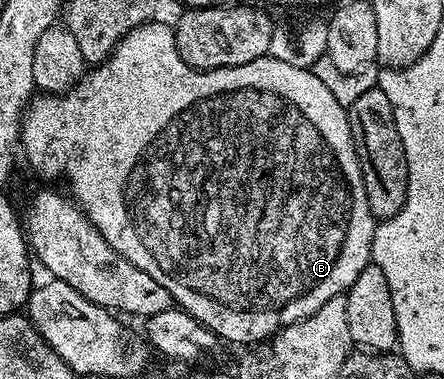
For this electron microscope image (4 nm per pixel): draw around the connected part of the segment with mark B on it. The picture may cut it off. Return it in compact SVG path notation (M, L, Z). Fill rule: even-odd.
M151 22L141 24L139 28L134 28L130 33L120 41L112 50L112 54L104 63L93 65L83 75L74 87L69 88L67 92L61 94L38 94L27 103L25 112L22 113L22 135L20 137L20 148L24 153L26 151L26 160L39 172L42 176L63 176L70 183L68 189L69 195L75 204L81 208L84 215L92 222L92 226L96 226L96 230L100 230L100 234L104 238L104 242L108 242L108 246L112 246L112 250L116 250L124 258L128 258L128 262L132 262L132 266L136 266L140 270L144 270L144 274L148 274L148 278L156 278L156 282L160 286L164 286L164 290L168 290L168 294L172 294L175 305L182 308L188 314L192 314L192 318L196 318L204 326L208 326L217 334L219 341L226 342L231 340L234 344L242 344L241 346L253 346L261 341L269 340L282 328L292 326L296 322L300 322L304 318L308 318L312 314L316 314L316 310L320 310L320 306L324 306L324 302L328 302L332 298L341 296L350 291L352 282L356 282L356 278L360 278L360 274L369 264L372 263L370 258L370 247L372 246L372 238L374 237L374 229L376 227L376 218L372 214L372 210L368 206L368 194L364 190L364 178L360 170L360 162L358 155L354 149L354 139L350 133L350 118L347 109L336 100L331 90L328 90L324 83L316 78L310 68L301 68L300 66L290 65L288 62L278 61L272 55L261 56L256 58L256 62L244 62L244 66L232 66L231 68L190 68L188 62L184 62L184 58L180 58L180 50L176 50L176 42L174 41L173 27L168 23L158 24L159 22Z

